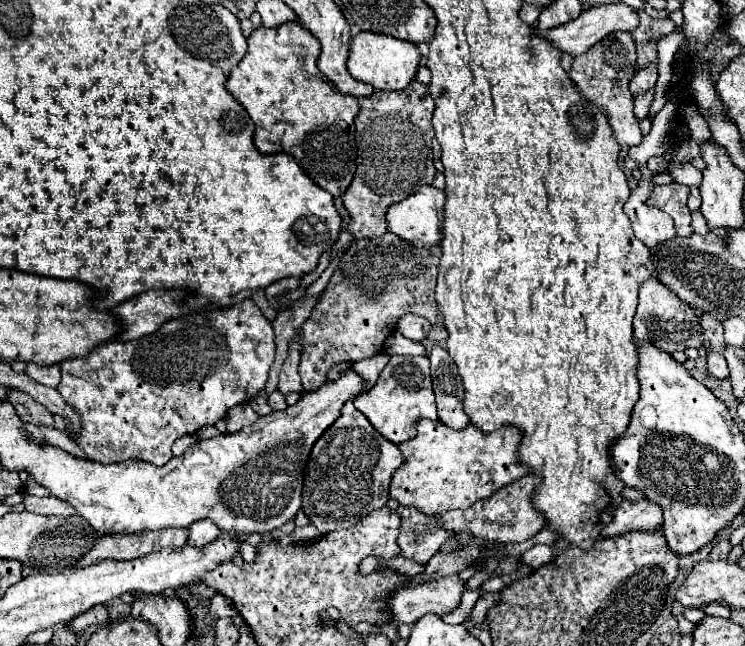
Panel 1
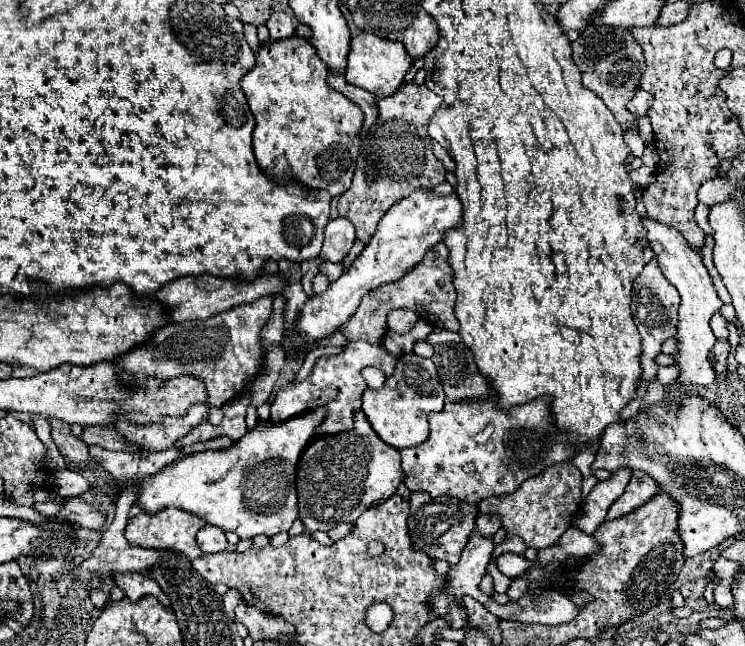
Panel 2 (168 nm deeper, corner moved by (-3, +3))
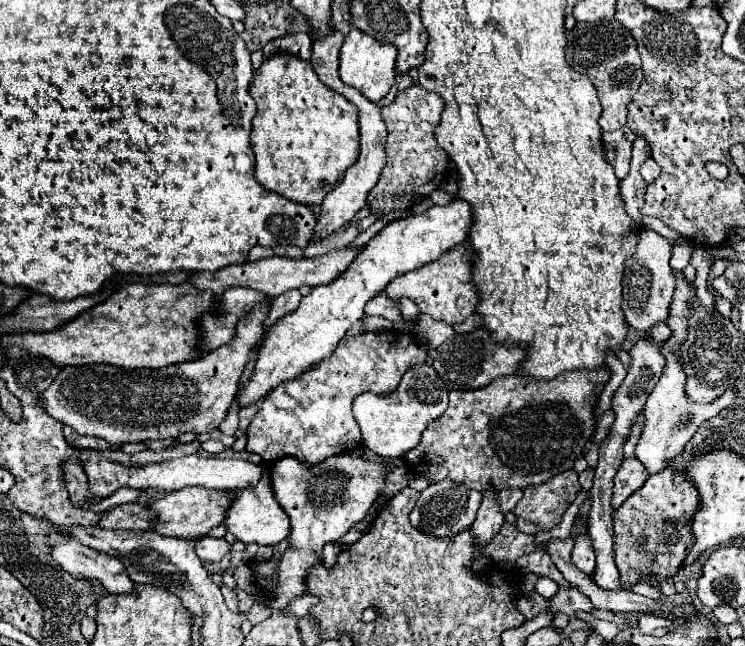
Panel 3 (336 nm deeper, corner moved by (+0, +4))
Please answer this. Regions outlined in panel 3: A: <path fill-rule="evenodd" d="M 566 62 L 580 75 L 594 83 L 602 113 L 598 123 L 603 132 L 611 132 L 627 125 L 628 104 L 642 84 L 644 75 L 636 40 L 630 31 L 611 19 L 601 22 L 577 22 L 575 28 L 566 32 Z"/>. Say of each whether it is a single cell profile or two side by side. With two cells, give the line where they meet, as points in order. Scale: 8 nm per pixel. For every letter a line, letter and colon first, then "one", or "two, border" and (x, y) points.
A: one

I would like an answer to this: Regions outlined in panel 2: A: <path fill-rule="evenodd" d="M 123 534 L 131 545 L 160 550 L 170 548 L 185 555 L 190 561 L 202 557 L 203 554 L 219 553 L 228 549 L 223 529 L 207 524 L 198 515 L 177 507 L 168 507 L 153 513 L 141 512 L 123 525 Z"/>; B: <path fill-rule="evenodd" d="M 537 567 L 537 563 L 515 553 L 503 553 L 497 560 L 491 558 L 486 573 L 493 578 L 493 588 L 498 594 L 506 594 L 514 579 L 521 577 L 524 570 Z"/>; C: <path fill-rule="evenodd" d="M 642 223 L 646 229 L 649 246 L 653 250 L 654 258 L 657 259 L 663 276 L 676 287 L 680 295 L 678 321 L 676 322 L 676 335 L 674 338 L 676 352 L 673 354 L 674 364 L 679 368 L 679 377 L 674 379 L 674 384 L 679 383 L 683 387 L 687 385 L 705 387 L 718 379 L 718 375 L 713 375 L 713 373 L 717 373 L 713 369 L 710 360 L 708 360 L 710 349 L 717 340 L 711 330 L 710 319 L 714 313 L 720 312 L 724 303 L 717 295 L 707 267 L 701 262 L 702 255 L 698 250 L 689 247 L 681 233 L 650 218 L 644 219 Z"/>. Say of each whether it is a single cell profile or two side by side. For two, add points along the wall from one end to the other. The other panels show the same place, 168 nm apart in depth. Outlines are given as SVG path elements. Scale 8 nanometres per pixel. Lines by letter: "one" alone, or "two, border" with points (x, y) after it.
A: two, border (207, 524), (195, 535), (195, 542), (204, 553)
B: two, border (495, 560), (496, 567), (512, 580)
C: one

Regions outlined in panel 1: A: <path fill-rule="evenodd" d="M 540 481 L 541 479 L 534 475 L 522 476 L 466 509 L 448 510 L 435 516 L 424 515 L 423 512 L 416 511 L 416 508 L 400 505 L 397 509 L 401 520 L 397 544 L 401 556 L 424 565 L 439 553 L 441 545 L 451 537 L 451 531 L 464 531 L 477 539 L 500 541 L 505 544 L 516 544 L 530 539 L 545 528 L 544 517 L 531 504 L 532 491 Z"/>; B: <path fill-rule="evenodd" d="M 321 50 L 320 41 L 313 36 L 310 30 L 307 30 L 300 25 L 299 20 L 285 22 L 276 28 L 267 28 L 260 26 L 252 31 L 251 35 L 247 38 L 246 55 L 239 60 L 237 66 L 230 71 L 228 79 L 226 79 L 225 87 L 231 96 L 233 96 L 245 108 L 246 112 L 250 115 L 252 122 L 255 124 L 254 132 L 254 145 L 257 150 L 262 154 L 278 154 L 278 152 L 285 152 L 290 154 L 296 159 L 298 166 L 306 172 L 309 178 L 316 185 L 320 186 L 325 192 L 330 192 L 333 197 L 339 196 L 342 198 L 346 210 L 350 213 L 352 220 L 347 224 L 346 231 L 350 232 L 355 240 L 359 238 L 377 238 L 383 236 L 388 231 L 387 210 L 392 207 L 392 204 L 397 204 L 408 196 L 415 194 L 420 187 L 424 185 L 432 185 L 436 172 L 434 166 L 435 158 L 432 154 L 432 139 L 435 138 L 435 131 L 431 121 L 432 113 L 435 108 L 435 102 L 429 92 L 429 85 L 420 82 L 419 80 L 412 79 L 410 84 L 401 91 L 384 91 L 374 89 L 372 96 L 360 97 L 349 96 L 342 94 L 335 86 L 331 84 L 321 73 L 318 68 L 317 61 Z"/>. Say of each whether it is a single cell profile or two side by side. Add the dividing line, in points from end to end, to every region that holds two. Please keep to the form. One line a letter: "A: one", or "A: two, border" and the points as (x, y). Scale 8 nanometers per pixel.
A: two, border (434, 516), (433, 522), (450, 533)
B: two, border (359, 99), (357, 101), (359, 109), (354, 118), (356, 166), (353, 179), (341, 197)

